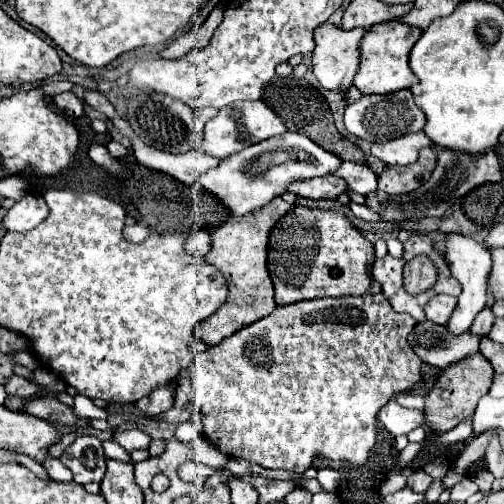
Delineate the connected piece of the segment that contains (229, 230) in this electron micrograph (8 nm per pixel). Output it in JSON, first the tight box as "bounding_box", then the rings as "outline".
{"bounding_box":[195,198,291,346],"outline":[[[275,198],[265,208],[261,208],[261,212],[253,212],[253,216],[245,216],[245,220],[225,222],[217,230],[213,230],[211,250],[205,258],[209,264],[223,272],[229,286],[229,298],[225,306],[221,306],[213,316],[203,320],[195,328],[195,336],[207,346],[219,344],[229,334],[235,334],[237,330],[269,316],[277,308],[273,300],[273,282],[267,270],[267,246],[275,222],[283,218],[291,208],[291,204],[283,202],[281,198]]]}

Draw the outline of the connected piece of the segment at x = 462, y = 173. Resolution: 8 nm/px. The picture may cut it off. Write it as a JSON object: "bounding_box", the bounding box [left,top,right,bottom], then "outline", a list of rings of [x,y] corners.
{"bounding_box":[365,150,501,222],"outline":[[[439,150],[437,158],[439,158],[437,168],[433,170],[429,182],[425,182],[421,188],[417,188],[409,194],[403,194],[403,196],[389,196],[381,190],[375,190],[375,192],[365,196],[365,200],[367,200],[365,206],[369,210],[377,212],[381,216],[381,220],[385,220],[385,222],[403,222],[403,220],[417,222],[417,220],[427,218],[427,216],[441,218],[455,204],[455,200],[463,198],[473,188],[487,184],[487,182],[499,182],[501,180],[501,168],[499,168],[499,160],[497,160],[495,152],[489,152],[489,156],[485,156],[485,160],[469,160],[469,156],[461,156],[459,152]]]}

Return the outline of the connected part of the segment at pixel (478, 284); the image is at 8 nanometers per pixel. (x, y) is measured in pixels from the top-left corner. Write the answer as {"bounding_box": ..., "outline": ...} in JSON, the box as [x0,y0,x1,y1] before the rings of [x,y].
{"bounding_box":[445,234,491,336],"outline":[[[447,234],[447,238],[445,238],[445,260],[447,260],[453,276],[463,286],[463,292],[459,296],[459,304],[445,324],[445,328],[451,336],[459,336],[459,334],[469,330],[471,322],[475,320],[475,316],[483,310],[483,306],[487,302],[487,278],[489,278],[489,270],[491,270],[491,254],[483,244],[475,242],[473,238],[467,238],[463,234]]]}

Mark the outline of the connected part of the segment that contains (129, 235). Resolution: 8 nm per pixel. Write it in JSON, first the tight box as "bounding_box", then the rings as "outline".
{"bounding_box":[123,224,149,242],"outline":[[[135,224],[135,226],[129,226],[123,230],[123,236],[129,240],[129,242],[143,242],[147,236],[149,236],[149,228],[147,226],[141,226],[141,224]]]}

